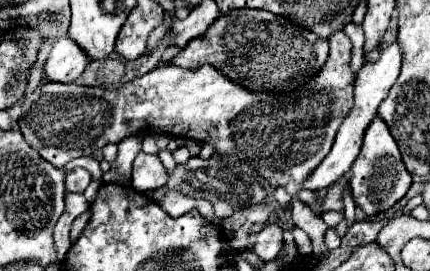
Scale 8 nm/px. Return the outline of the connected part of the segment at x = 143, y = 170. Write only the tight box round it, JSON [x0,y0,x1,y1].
[131,153,167,191]

